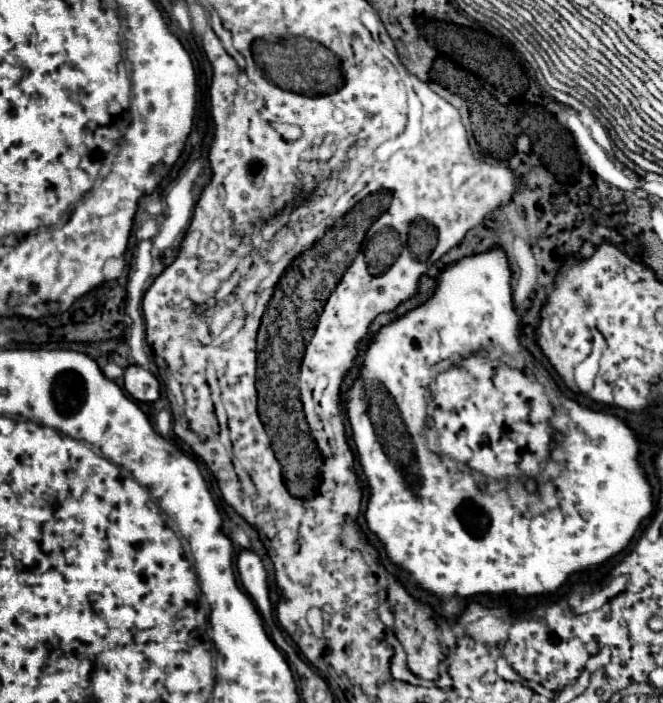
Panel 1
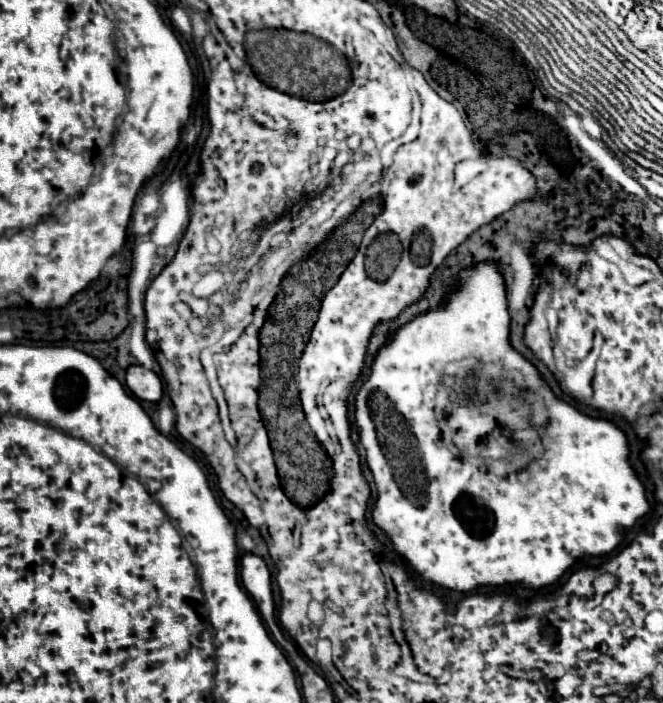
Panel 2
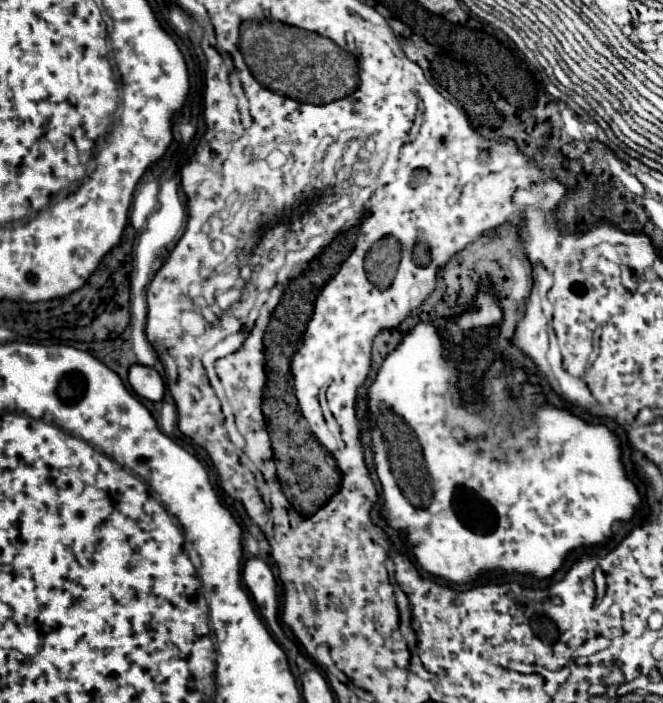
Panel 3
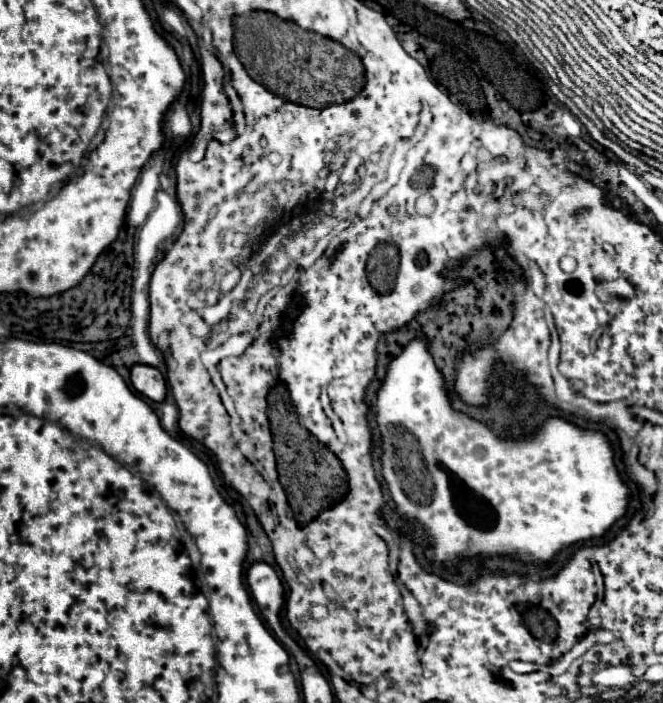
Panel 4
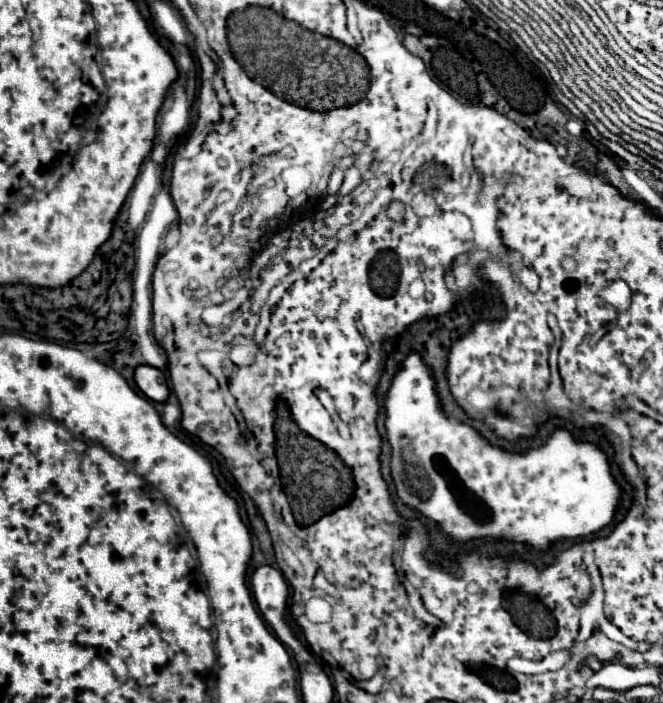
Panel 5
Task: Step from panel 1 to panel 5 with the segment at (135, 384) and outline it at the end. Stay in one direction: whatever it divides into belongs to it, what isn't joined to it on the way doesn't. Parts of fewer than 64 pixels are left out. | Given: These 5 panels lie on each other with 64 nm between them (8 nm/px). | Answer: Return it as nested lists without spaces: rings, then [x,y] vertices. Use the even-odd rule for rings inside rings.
[[[138,366],[134,372],[134,380],[136,386],[154,402],[166,402],[168,400],[168,384],[166,384],[166,376],[154,368],[154,366]]]

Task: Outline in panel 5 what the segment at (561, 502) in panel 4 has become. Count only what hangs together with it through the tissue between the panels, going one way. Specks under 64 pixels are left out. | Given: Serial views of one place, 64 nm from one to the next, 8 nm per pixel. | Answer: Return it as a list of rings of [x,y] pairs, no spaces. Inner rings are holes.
[[[410,352],[394,376],[386,402],[386,430],[392,446],[390,472],[396,482],[400,500],[438,522],[440,528],[458,542],[470,538],[508,538],[532,544],[536,550],[546,550],[552,540],[580,538],[598,532],[610,524],[620,500],[620,488],[614,482],[606,454],[590,444],[576,442],[570,432],[558,428],[542,448],[532,448],[526,454],[510,454],[490,446],[474,428],[452,422],[436,396],[436,384],[430,368],[418,352]]]

